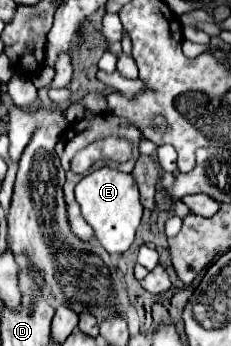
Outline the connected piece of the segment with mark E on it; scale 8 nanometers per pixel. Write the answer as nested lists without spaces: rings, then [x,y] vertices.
[[[110,167],[96,169],[82,177],[76,185],[76,201],[82,209],[82,217],[90,223],[96,239],[108,253],[124,253],[132,243],[136,229],[142,221],[144,205],[140,201],[140,191],[130,173],[122,173]]]

